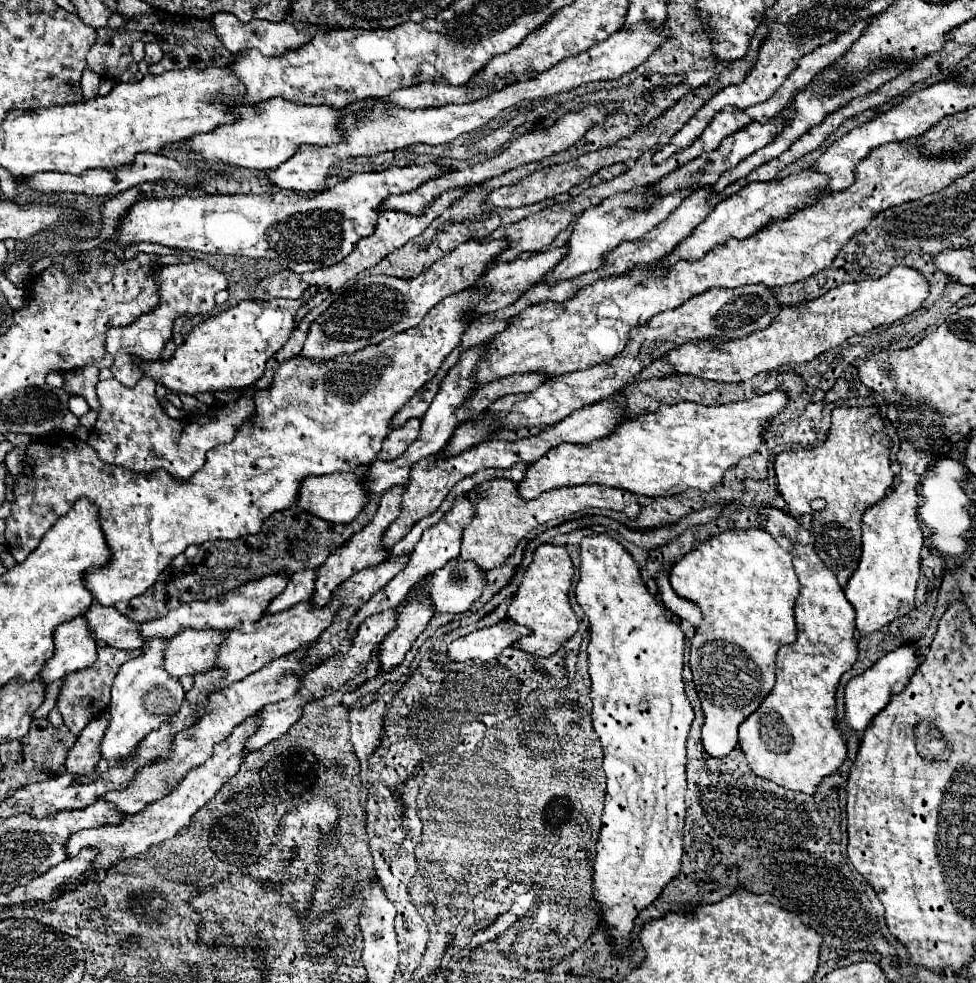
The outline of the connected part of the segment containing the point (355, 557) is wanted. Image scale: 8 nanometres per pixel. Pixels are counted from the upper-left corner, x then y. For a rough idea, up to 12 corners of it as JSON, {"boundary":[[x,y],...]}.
{"boundary":[[405,486],[387,490],[373,520],[317,568],[313,606],[355,572],[385,560],[381,534]]}

